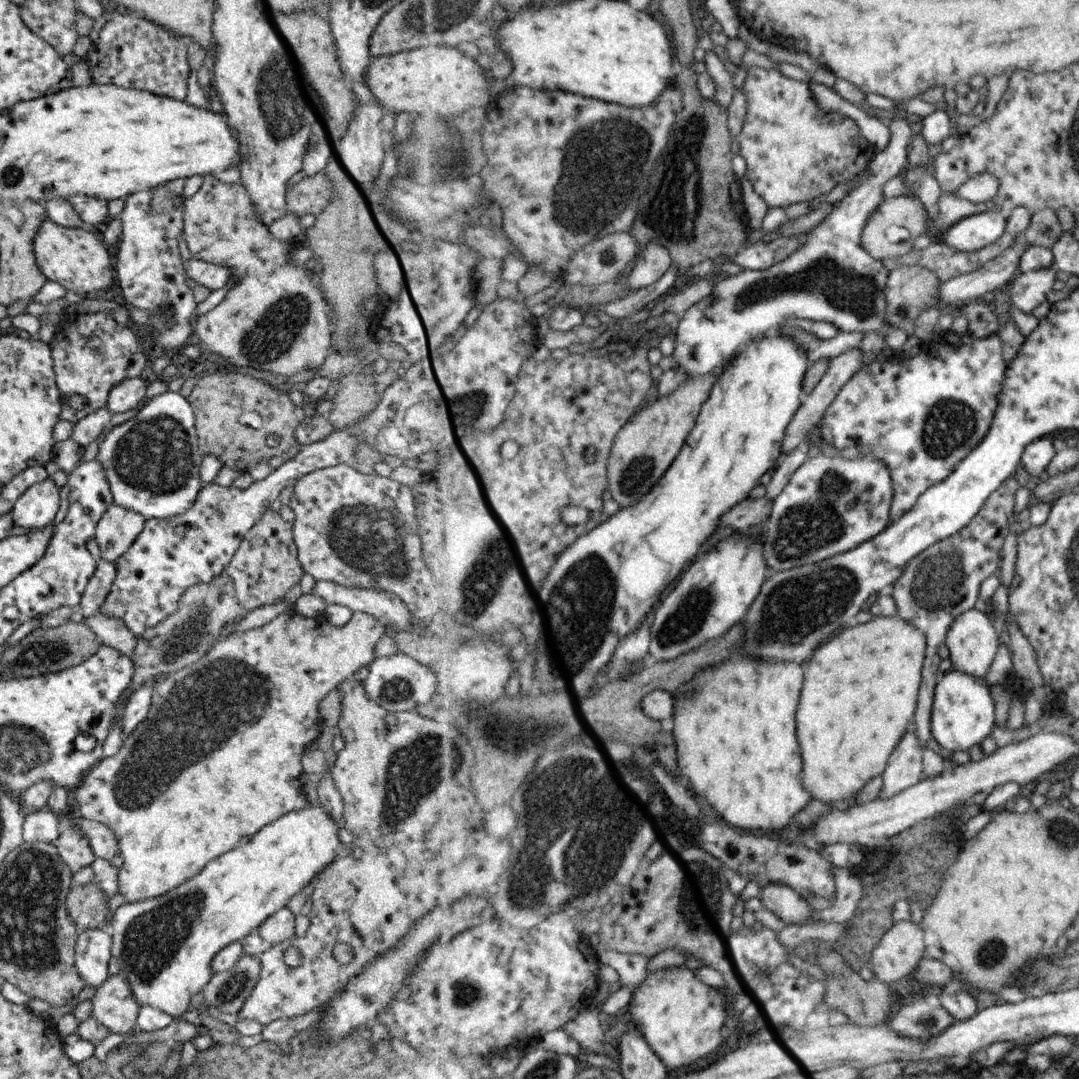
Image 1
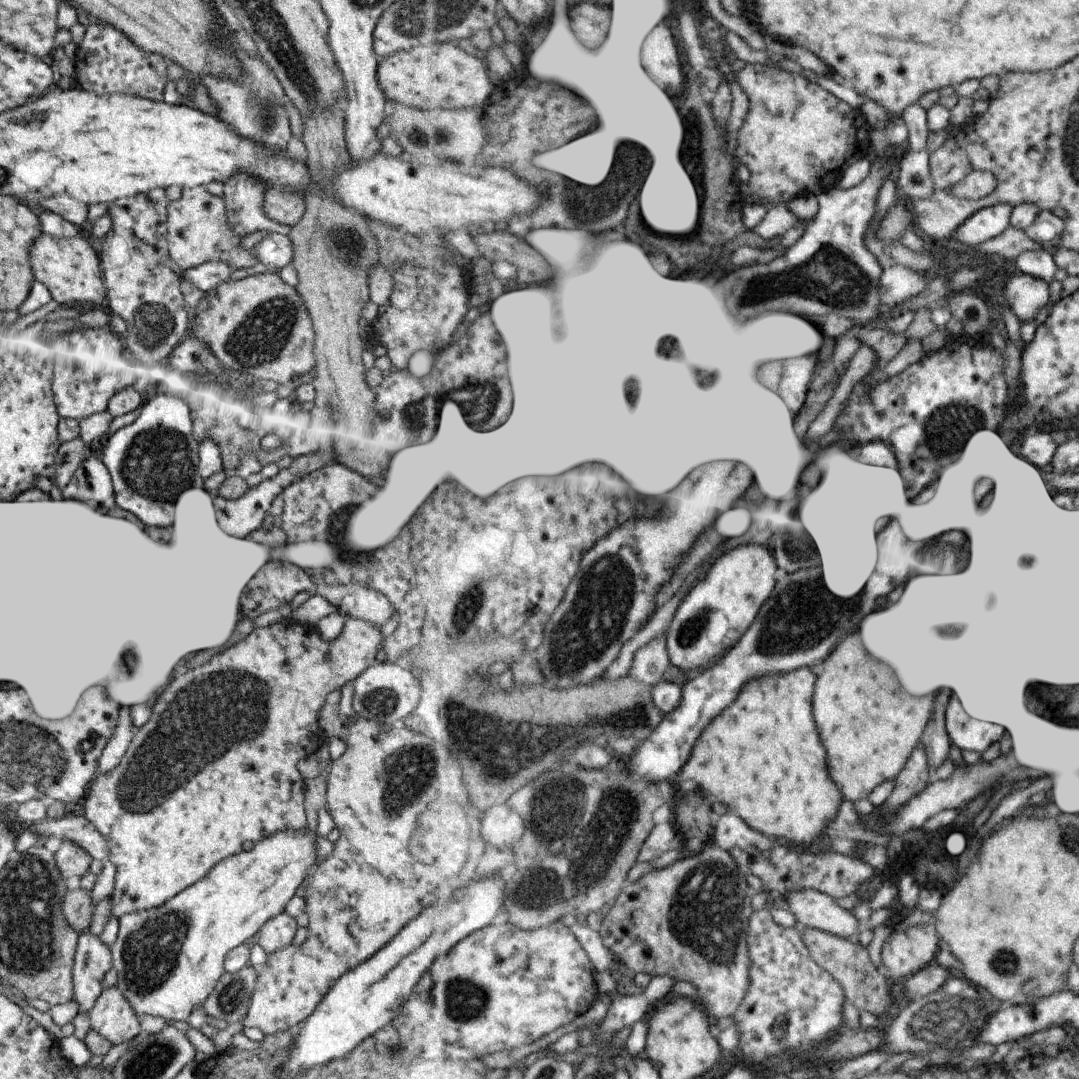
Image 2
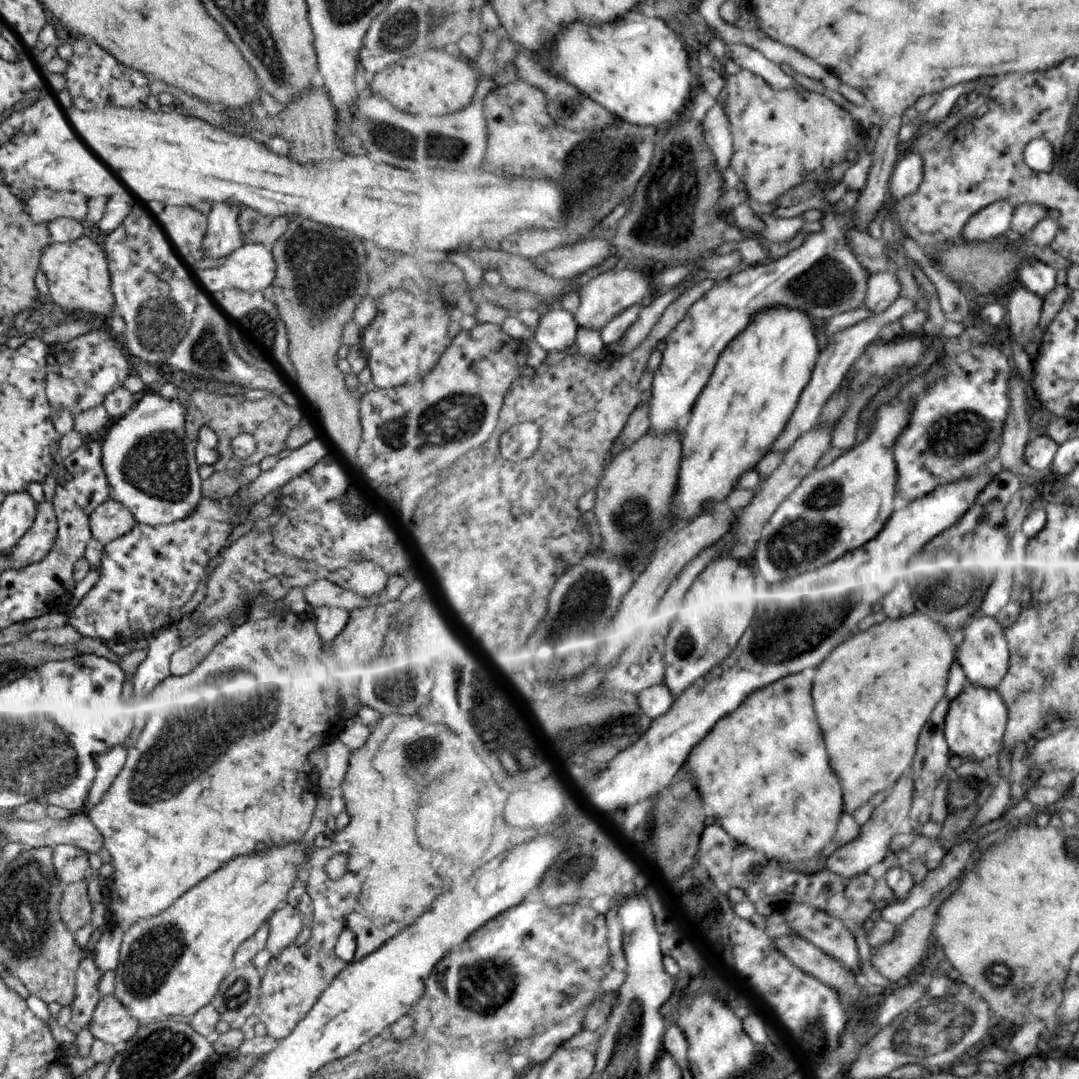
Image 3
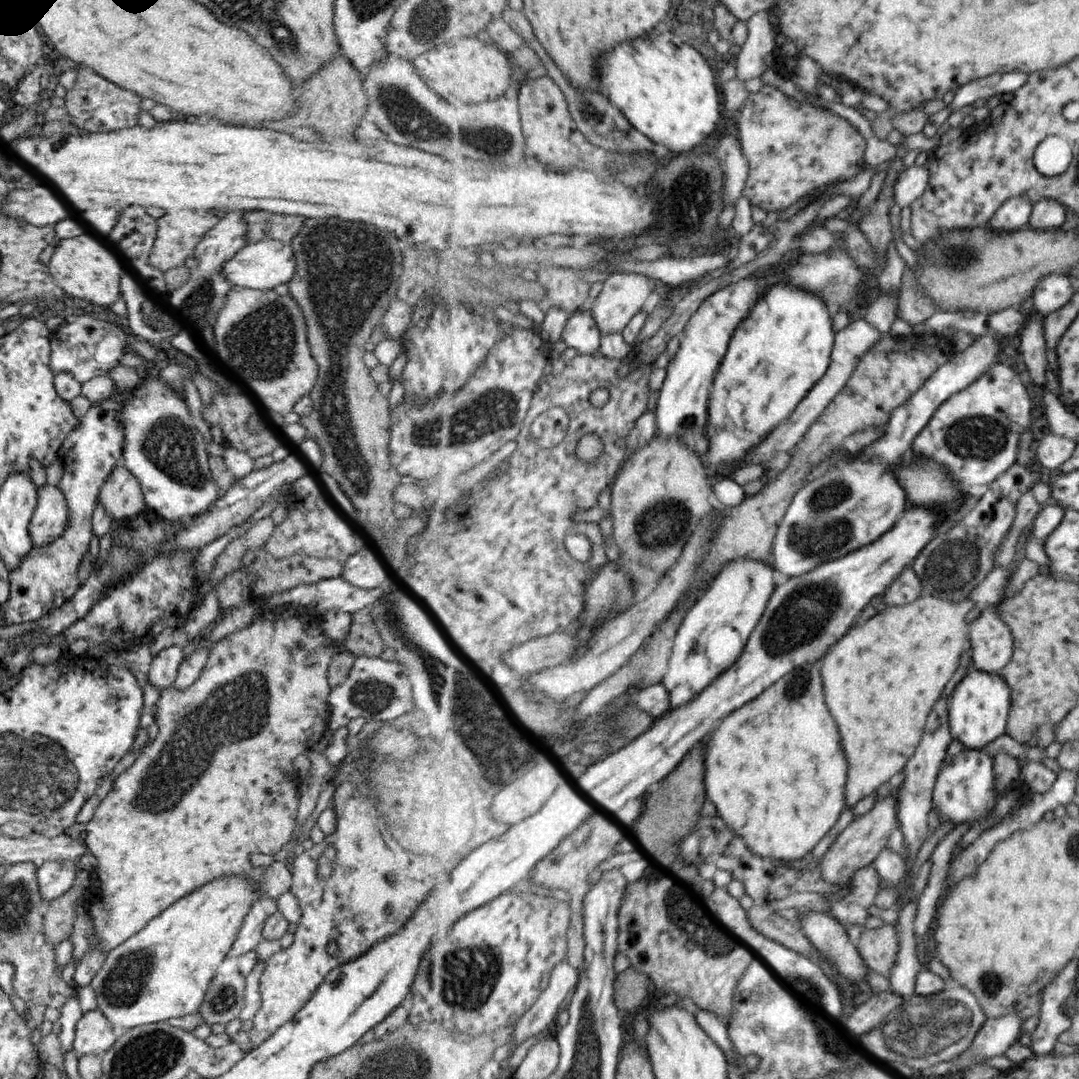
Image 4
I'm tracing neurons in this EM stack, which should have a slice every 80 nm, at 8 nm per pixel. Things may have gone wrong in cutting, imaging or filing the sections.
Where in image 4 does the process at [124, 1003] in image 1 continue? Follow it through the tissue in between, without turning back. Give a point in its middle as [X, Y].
[92, 1036]

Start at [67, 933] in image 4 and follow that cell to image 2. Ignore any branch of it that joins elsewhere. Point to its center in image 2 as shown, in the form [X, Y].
[78, 907]

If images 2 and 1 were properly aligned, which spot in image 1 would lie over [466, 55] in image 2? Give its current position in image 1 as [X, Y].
[465, 59]

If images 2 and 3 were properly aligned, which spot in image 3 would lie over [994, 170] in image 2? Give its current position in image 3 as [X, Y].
[990, 174]

